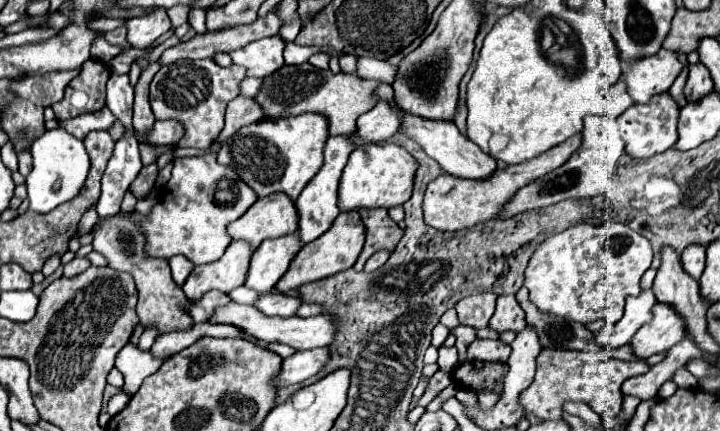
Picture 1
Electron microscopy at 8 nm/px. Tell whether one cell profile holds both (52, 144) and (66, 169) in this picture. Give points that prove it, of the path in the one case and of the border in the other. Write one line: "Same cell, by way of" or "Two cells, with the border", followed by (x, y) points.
Same cell, by way of (57, 157)

